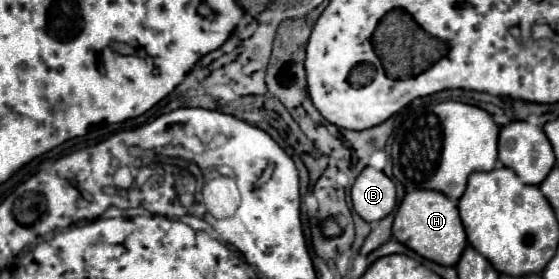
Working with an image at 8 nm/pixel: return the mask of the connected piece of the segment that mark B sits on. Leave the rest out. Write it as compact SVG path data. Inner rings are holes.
M365 168L351 188L353 208L365 222L377 222L393 212L397 204L395 184L379 170Z

